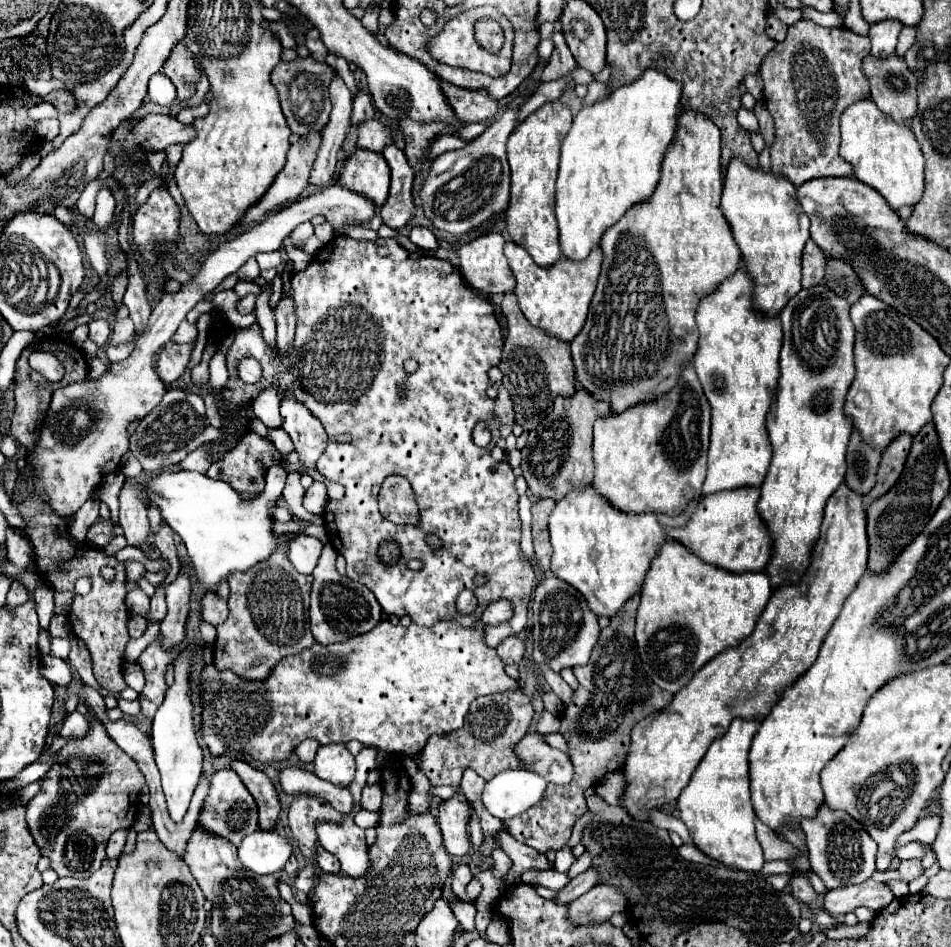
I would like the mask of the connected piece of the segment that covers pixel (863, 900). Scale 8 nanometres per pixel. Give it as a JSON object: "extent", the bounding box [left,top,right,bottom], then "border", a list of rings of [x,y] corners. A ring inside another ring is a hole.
{"extent":[823,879,893,915],"border":[[[869,879],[861,885],[827,891],[823,897],[823,909],[831,915],[845,915],[849,911],[855,911],[861,905],[879,911],[887,907],[887,903],[891,901],[893,901],[893,893],[889,891],[889,887]]]}

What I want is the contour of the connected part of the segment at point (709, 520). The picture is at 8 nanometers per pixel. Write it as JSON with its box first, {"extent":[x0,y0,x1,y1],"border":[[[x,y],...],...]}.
{"extent":[667,487,771,573],"border":[[[741,487],[703,495],[703,499],[693,511],[693,517],[687,521],[687,527],[667,531],[667,535],[673,541],[685,545],[701,561],[729,573],[763,571],[767,567],[767,561],[771,559],[771,537],[757,513],[757,501],[759,489],[755,487]]]}

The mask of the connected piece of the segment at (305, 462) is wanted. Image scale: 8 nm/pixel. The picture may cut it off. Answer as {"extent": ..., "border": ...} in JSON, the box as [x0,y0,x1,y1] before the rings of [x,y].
{"extent":[281,395,327,469],"border":[[[291,395],[281,401],[283,429],[291,437],[299,461],[305,469],[315,469],[317,459],[327,447],[327,433],[323,425],[311,415],[311,411],[297,403]]]}

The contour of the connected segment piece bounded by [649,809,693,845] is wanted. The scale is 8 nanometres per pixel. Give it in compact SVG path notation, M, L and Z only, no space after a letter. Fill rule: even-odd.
M653 809L649 811L649 822L652 825L655 825L655 827L677 833L683 840L684 844L693 845L688 829L680 819Z

